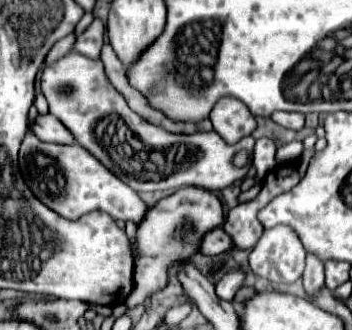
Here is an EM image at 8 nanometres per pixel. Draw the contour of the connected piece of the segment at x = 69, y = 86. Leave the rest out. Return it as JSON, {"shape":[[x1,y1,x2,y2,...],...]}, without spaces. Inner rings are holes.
{"shape":[[73,51,67,57,45,65,41,91,49,101,49,113,73,133,75,141,137,193,181,189,187,185,221,191,235,181,245,179,249,171,249,167,235,167,231,159,241,149,253,151,255,139,251,135,229,145,215,131,183,135,147,123,129,109,123,95,111,85,101,59,89,59]]}

